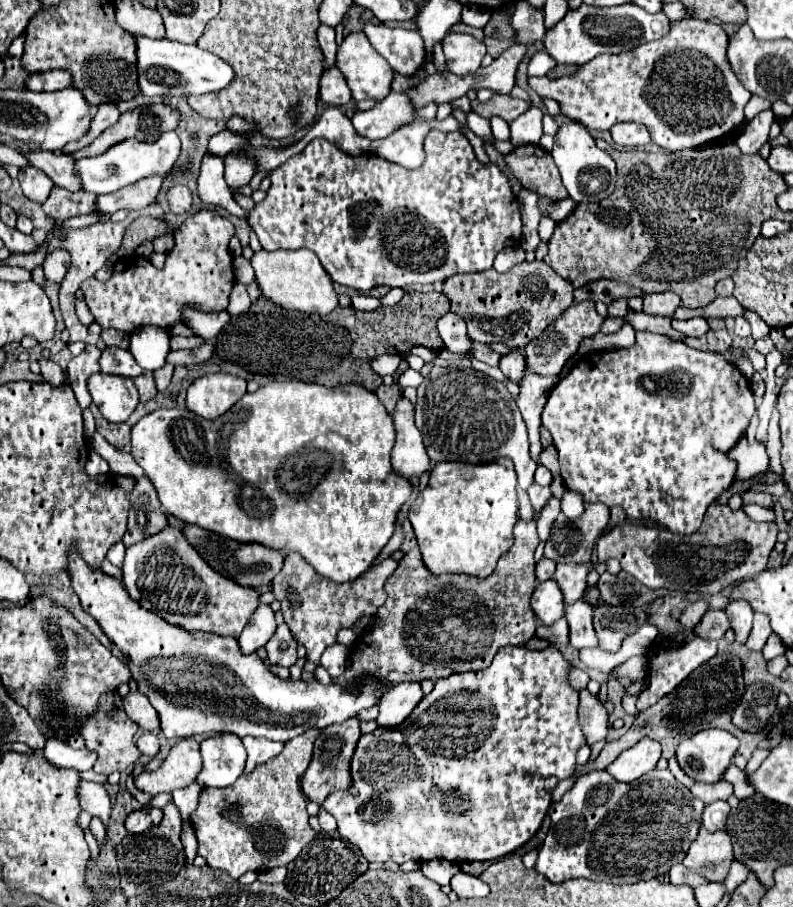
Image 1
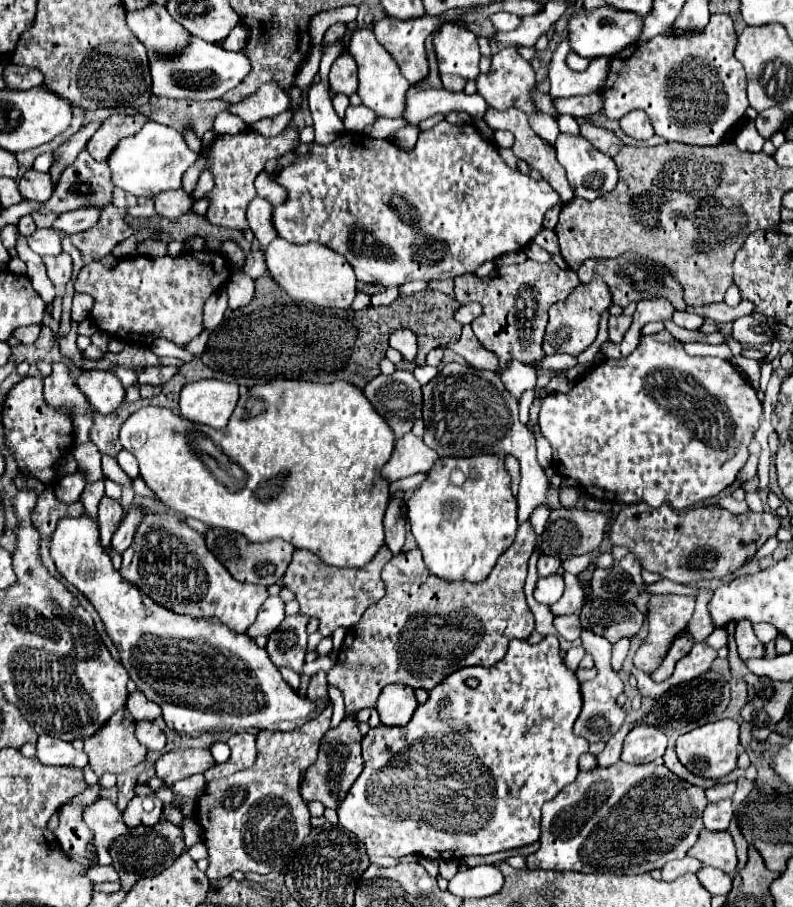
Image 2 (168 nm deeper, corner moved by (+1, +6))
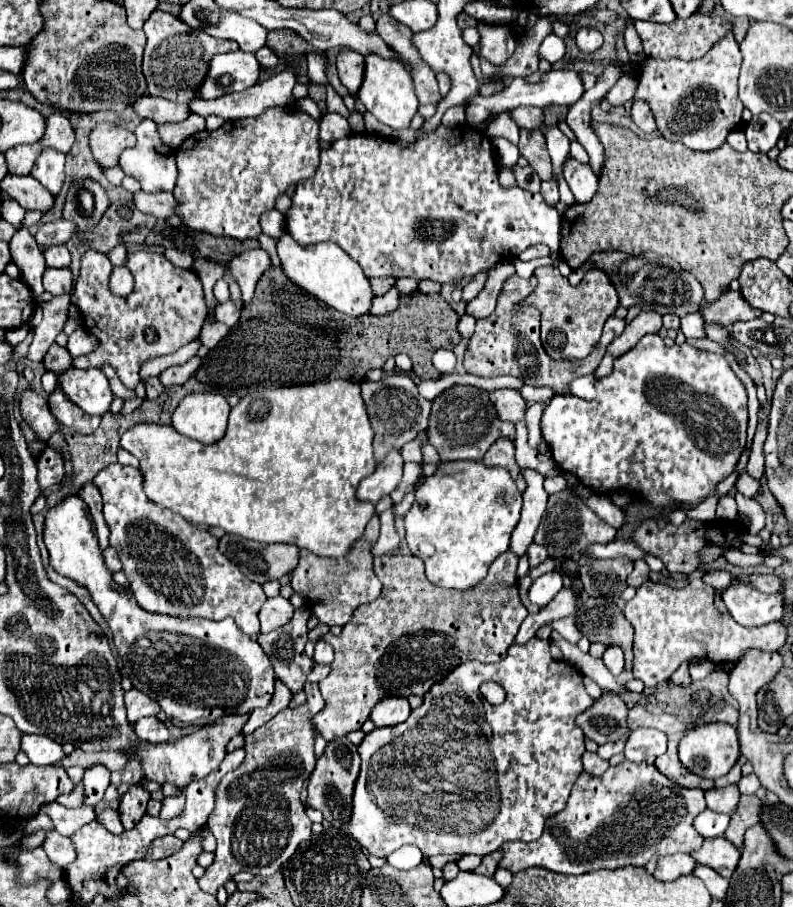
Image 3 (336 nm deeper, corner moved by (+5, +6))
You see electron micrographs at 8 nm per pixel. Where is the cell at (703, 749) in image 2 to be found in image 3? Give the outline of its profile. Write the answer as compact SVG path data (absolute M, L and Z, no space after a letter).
M707 722L703 726L691 728L685 732L685 736L679 740L679 760L681 764L701 776L701 778L719 778L725 776L739 758L739 742L737 742L737 728L725 722Z

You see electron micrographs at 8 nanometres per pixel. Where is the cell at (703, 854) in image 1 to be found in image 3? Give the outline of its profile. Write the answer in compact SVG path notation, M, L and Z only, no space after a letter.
M721 836L721 838L707 838L697 852L691 852L691 856L699 864L705 864L715 872L719 872L723 878L731 878L741 854L727 838Z

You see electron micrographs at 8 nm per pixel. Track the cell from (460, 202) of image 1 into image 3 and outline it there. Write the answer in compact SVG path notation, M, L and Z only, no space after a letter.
M439 124L435 130L425 132L421 130L417 136L417 142L413 142L411 146L403 146L397 144L391 138L383 138L383 136L373 136L373 134L349 134L347 138L335 140L329 148L321 150L321 160L317 166L315 176L297 182L295 192L293 192L293 204L291 208L283 214L285 216L285 228L287 232L299 242L299 244L315 244L315 242L335 242L337 246L341 246L363 270L363 274L367 278L371 276L383 276L383 278L429 278L435 282L447 282L453 284L461 278L471 278L473 274L477 274L483 268L491 268L497 262L505 260L505 258L517 258L525 248L529 248L531 244L547 244L551 250L559 248L559 212L555 208L549 208L541 194L533 194L529 190L523 190L519 186L513 188L505 188L499 184L499 168L497 168L497 160L491 152L491 140L489 136L483 132L479 132L477 128L463 124L457 128L447 128L443 124Z

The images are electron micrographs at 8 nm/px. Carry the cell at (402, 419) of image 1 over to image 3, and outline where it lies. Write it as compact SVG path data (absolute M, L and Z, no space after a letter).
M401 448L391 450L385 456L385 460L377 464L377 470L371 476L361 480L361 484L357 488L359 500L369 500L369 502L377 504L381 496L391 494L391 490L401 482L403 464L405 464L405 460L401 454Z

